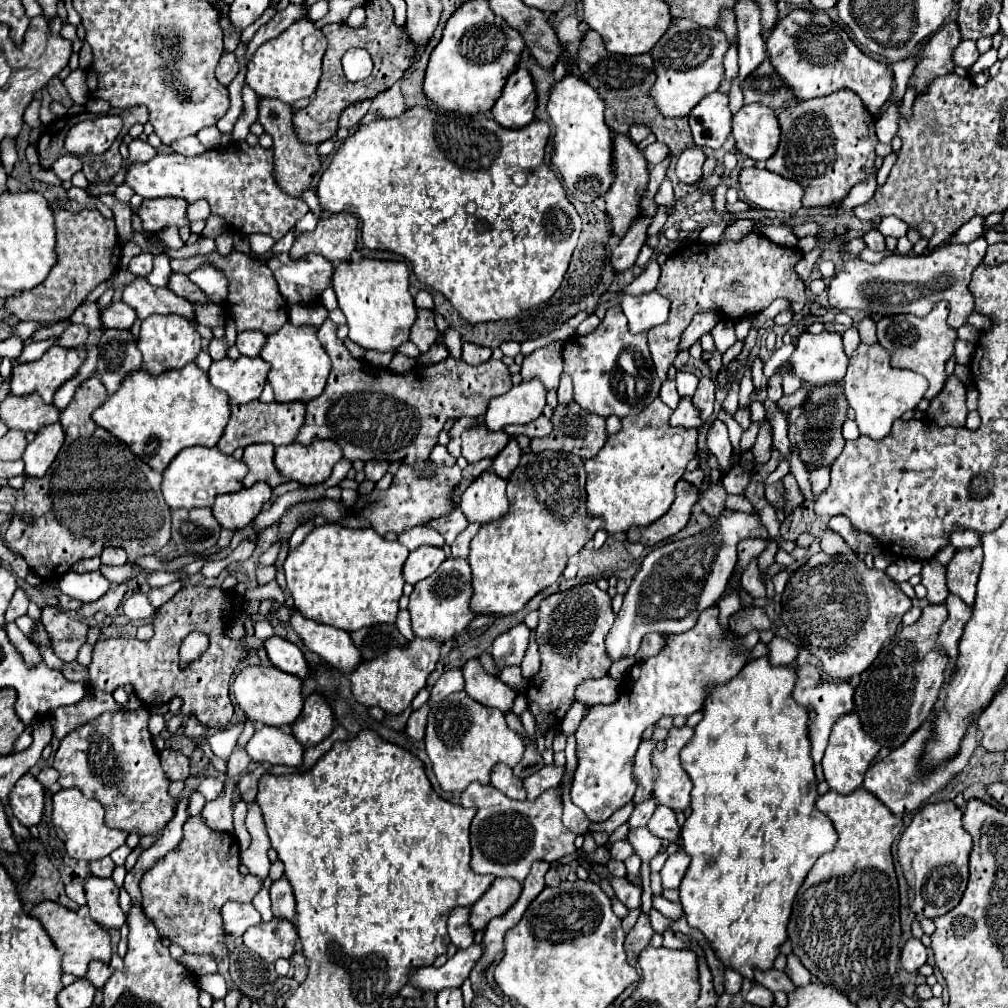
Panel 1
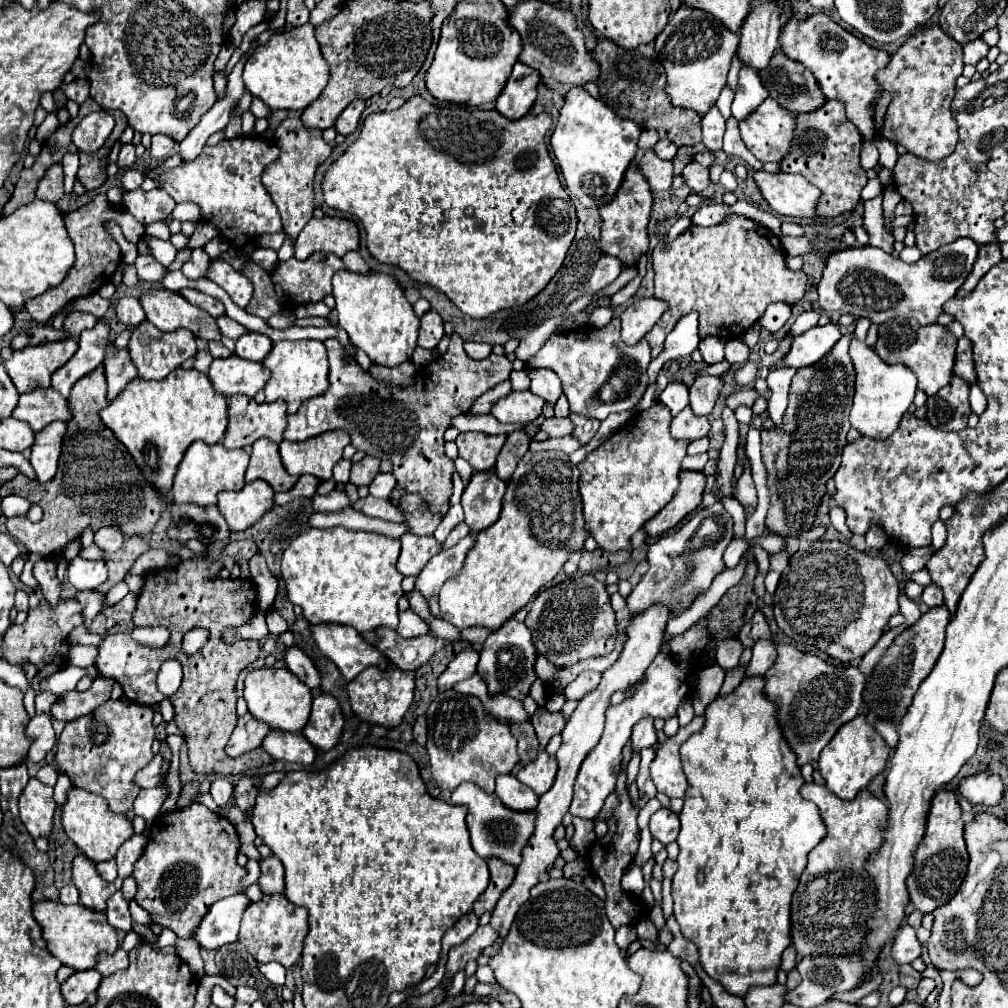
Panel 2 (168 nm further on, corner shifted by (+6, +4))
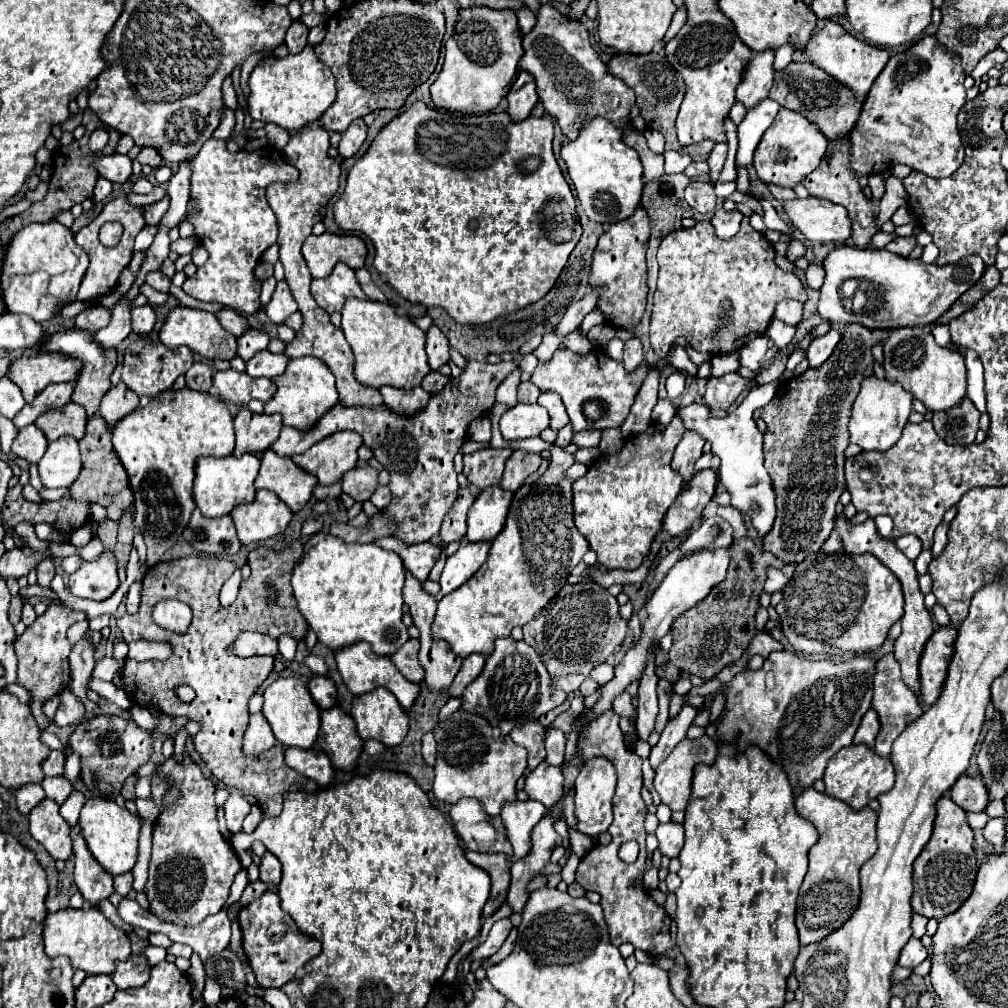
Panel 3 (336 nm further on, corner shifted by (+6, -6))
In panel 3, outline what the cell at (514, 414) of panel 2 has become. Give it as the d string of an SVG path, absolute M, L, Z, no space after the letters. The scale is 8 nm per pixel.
M517 403L507 409L499 421L503 439L527 439L537 437L545 427L549 427L549 415L541 405Z

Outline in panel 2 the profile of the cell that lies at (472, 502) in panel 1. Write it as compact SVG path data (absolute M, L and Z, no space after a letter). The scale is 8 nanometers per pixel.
M479 471L471 477L461 497L465 523L471 533L479 533L499 519L503 493L505 481L501 481L493 471Z

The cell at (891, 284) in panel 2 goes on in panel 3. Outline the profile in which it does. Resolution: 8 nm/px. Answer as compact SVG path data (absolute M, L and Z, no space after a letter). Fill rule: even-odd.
M841 245L825 261L825 283L817 303L819 315L829 323L859 323L869 329L895 327L933 327L937 319L983 275L985 263L977 255L963 257L959 263L925 265L917 259L905 259L885 249L857 249ZM855 279L857 289L843 293L843 283Z

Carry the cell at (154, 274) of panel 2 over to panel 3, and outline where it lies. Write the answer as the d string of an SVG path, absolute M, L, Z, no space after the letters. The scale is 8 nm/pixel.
M151 271L151 273L147 273L145 283L151 285L155 291L163 291L163 293L169 293L169 287L171 287L171 279L165 277L161 271Z

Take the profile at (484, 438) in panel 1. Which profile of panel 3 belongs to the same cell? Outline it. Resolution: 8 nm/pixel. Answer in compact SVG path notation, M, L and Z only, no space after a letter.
M485 447L475 453L463 455L463 463L465 463L463 473L477 489L499 485L505 461L511 453L513 453L511 449Z

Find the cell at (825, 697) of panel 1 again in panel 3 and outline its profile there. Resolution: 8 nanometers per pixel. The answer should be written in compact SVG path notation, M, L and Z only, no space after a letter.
M775 651L765 659L765 665L759 671L745 669L731 683L719 689L727 691L729 713L725 713L717 735L721 741L737 741L739 749L745 749L747 745L759 745L777 765L787 771L793 787L811 787L815 779L823 777L827 761L841 747L851 745L861 717L871 707L873 675L875 657L871 655L857 655L847 661L833 663L809 661L791 651Z

